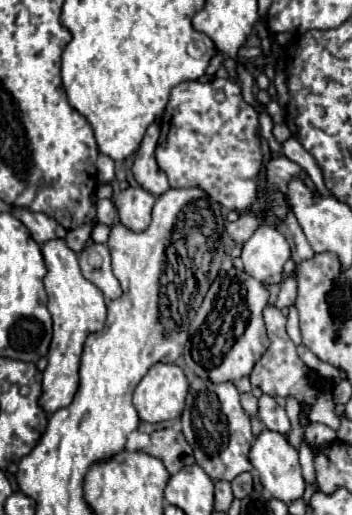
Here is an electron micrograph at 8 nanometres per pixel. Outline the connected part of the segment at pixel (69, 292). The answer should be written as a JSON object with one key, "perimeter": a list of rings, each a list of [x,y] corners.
{"perimeter":[[[53,240],[43,244],[41,248],[45,264],[47,264],[47,276],[45,276],[45,290],[49,296],[49,312],[53,318],[53,340],[47,354],[47,368],[43,372],[43,388],[39,396],[39,406],[45,410],[45,414],[53,414],[59,408],[65,408],[71,404],[77,384],[79,384],[79,360],[83,352],[83,342],[89,334],[99,332],[105,326],[105,298],[101,290],[83,278],[77,254],[69,250],[65,240]]]}

